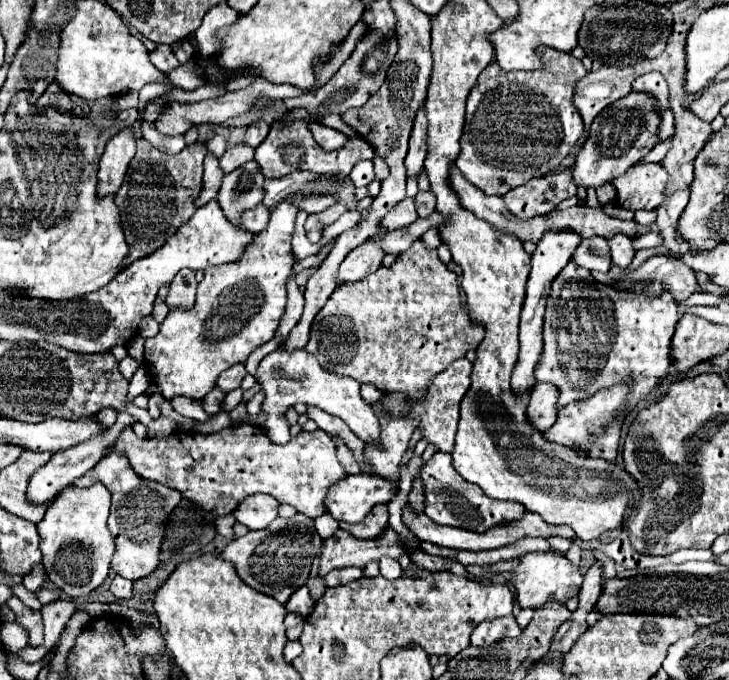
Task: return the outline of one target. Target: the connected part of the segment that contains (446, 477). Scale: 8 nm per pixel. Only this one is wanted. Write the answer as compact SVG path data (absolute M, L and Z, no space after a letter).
M437 451L429 461L425 461L421 465L419 475L423 481L423 489L425 489L425 513L435 523L483 533L501 521L519 519L525 513L525 507L521 507L521 503L489 499L489 497L481 495L481 487L473 487L473 483L465 483L465 479L461 479L461 475L457 475L457 471L453 471L449 453Z

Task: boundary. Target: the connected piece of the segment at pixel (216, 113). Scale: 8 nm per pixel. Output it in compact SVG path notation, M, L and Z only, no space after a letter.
M257 75L255 81L245 87L245 89L239 89L239 91L229 91L217 99L211 99L211 101L199 101L199 103L189 103L189 105L181 105L181 103L171 103L171 105L165 105L165 113L155 121L157 123L157 129L165 135L181 135L185 133L191 125L201 125L201 123L209 123L209 125L221 125L223 121L227 121L229 117L235 117L235 115L241 115L241 113L247 113L255 99L261 99L261 97L267 97L267 99L287 99L287 97L299 97L299 95L305 95L309 91L301 91L299 87L293 87L289 83L269 83L263 75Z

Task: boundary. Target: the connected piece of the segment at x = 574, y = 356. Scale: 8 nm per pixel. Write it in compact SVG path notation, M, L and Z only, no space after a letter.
M573 259L571 263L559 273L559 277L553 281L551 295L547 299L545 307L545 323L543 323L543 353L539 357L539 365L535 371L537 381L547 381L557 385L559 389L559 401L557 407L563 407L571 401L585 399L593 393L597 393L603 387L621 383L625 379L633 379L633 389L627 395L627 401L623 405L623 415L637 407L641 399L655 387L655 383L667 375L671 365L671 337L675 333L675 323L679 321L679 307L669 291L663 291L659 297L649 297L647 293L637 291L621 291L613 285L595 281L587 269L579 267Z

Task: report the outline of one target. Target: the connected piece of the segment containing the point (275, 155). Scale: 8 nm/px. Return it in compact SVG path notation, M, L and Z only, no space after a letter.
M281 119L273 121L267 139L255 149L255 161L261 165L263 175L269 179L285 177L297 169L307 169L319 175L325 175L325 173L349 175L353 165L359 163L361 159L373 159L373 147L369 147L369 143L365 143L363 139L349 139L349 143L343 149L327 153L313 139L309 125L299 119L297 121L281 121Z

